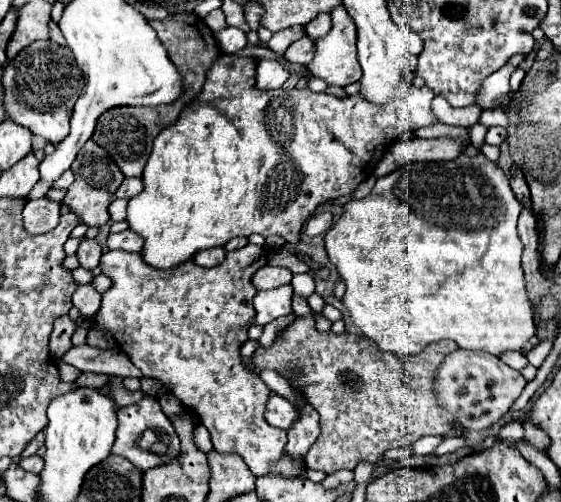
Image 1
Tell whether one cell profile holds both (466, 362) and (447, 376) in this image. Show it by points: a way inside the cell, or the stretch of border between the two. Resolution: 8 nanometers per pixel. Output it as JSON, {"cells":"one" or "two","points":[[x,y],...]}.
{"cells":"one","points":[[454,367]]}

